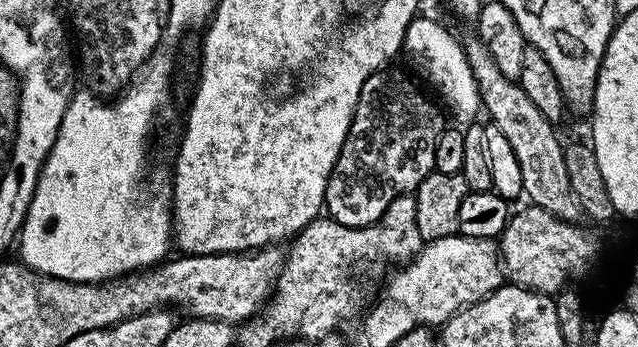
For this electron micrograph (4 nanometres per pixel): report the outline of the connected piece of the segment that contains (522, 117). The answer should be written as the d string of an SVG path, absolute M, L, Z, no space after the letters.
M477 35L463 36L461 42L468 67L472 67L472 75L476 79L482 109L490 116L493 125L500 127L508 138L508 144L520 163L520 176L524 179L522 191L527 198L530 196L529 204L538 205L562 221L581 222L584 214L580 199L576 199L576 191L572 191L568 171L564 168L564 145L558 142L555 122L544 119L544 115L540 115L538 108L532 104L532 99L524 95L517 81L508 79L508 75L496 67L492 55L488 55L488 47Z

